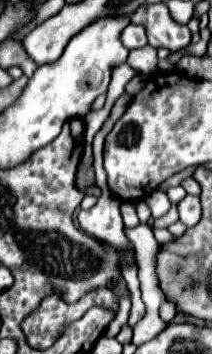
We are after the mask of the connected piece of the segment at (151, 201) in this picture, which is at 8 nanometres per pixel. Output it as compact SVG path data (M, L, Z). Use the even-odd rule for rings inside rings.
M162 190L152 192L152 194L146 198L146 204L148 204L150 210L152 210L152 218L162 218L162 216L168 212L168 208L170 208L170 200L168 200L168 196L166 196Z

